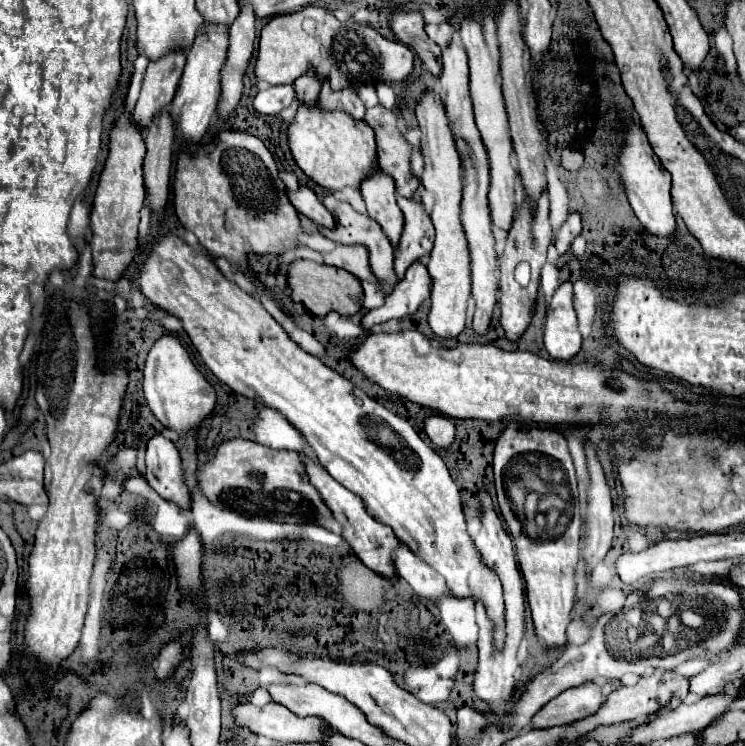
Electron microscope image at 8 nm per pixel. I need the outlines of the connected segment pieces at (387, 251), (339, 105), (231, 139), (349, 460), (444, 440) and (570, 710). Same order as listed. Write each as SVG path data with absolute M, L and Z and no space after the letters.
M328 193L328 195L322 199L322 203L324 203L324 207L334 215L334 219L336 219L336 223L338 223L334 231L324 231L326 237L330 237L330 239L336 241L336 243L360 243L360 245L366 245L368 251L370 251L370 267L372 267L374 275L378 277L380 287L390 293L392 287L396 285L396 275L394 275L394 271L392 271L392 269L394 269L394 267L392 267L394 249L392 249L388 237L384 235L384 231L380 231L380 225L378 225L374 219L364 217L362 213L354 211L350 203L340 201L334 193Z
M322 83L318 105L320 109L326 109L326 111L344 111L348 115L354 115L354 119L362 119L366 111L364 103L352 89L332 91L328 83Z
M222 131L212 149L198 147L196 153L180 153L174 209L180 223L198 237L214 259L224 257L250 277L256 277L250 269L250 255L282 257L300 247L300 235L304 233L272 153L258 137L242 131Z
M158 235L150 257L146 259L142 271L134 275L134 281L152 303L166 313L178 315L204 363L224 385L256 403L276 409L280 415L292 421L292 427L304 435L308 445L326 465L328 473L338 483L344 483L344 487L348 487L352 493L360 495L368 511L372 511L380 523L392 527L400 543L404 543L426 565L436 569L446 579L452 595L482 601L488 617L494 621L494 647L498 651L504 649L504 597L500 591L500 579L496 579L496 573L480 559L480 551L476 551L476 545L466 531L460 491L452 481L446 463L420 439L406 419L394 415L382 403L374 401L342 375L326 367L320 359L298 347L298 343L290 339L290 335L258 299L246 295L236 283L228 281L208 257L196 255L194 249L182 239L174 235Z
M434 415L430 419L426 419L426 427L424 427L426 435L436 443L436 447L448 447L454 439L454 423L448 417L442 415Z
M582 683L562 691L556 699L546 703L532 719L534 729L566 725L570 721L584 719L594 715L600 709L600 703L608 699L608 687L598 683Z

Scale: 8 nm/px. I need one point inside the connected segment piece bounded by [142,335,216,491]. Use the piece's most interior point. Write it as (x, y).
(177, 393)

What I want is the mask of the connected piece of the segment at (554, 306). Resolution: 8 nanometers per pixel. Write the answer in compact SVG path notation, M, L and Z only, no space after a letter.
M564 281L552 295L546 323L544 323L544 345L552 359L568 361L580 351L580 331L578 319L572 305L572 283Z

